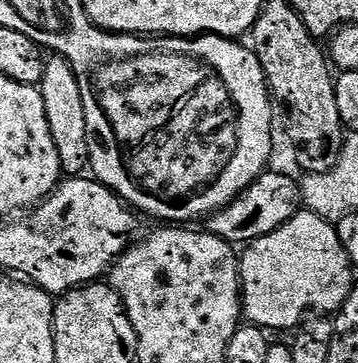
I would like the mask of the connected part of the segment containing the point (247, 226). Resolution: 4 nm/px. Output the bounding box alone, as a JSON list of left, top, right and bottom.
[205,172,303,247]

